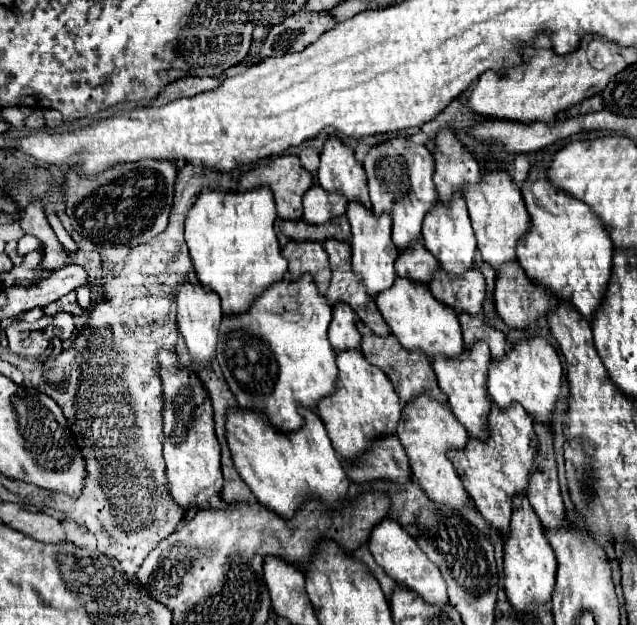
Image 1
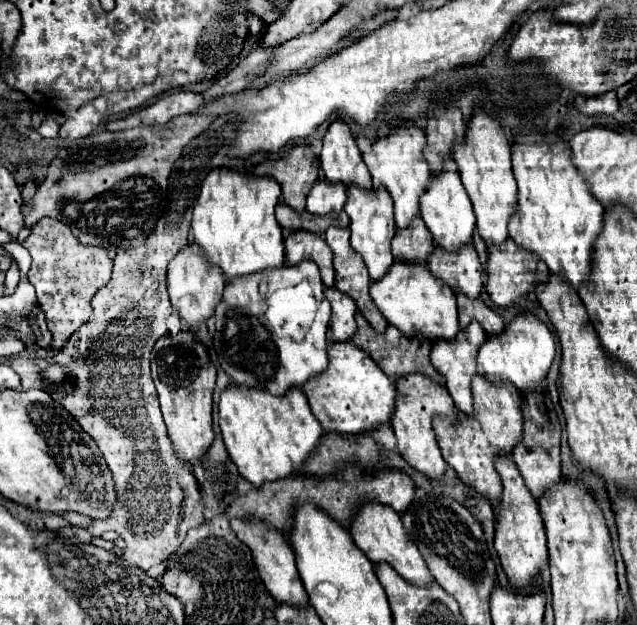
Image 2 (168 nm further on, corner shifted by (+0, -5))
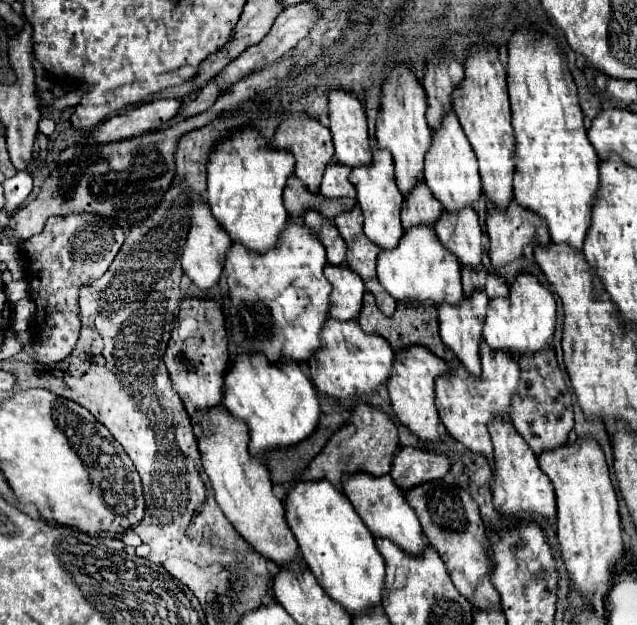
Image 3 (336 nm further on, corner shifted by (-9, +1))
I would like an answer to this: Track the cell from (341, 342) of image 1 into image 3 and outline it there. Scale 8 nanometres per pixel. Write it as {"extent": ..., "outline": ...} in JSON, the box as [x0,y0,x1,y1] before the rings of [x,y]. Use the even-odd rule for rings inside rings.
{"extent":[323,264,365,322],"outline":[[[327,264],[323,272],[333,286],[329,296],[329,306],[331,306],[329,314],[341,322],[357,318],[363,306],[363,292],[365,292],[365,286],[359,280],[359,276],[351,272],[345,264],[341,264],[339,268]]]}

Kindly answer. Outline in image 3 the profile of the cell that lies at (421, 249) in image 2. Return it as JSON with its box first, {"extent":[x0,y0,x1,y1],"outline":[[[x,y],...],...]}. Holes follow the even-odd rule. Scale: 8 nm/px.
{"extent":[401,180,443,230],"outline":[[[421,180],[419,188],[415,188],[415,192],[411,192],[411,196],[405,196],[403,200],[401,222],[405,230],[419,224],[433,226],[441,216],[441,212],[443,212],[443,206],[439,204],[439,200],[435,200],[435,196],[431,196],[429,188]]]}

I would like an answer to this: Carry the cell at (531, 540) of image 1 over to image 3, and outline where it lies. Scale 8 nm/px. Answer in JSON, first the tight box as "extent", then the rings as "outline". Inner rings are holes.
{"extent":[491,420,557,522],"outline":[[[491,420],[491,440],[493,440],[493,452],[495,452],[495,464],[493,464],[493,504],[499,512],[511,514],[511,516],[543,516],[549,522],[555,520],[557,508],[555,508],[555,492],[551,488],[551,480],[543,476],[543,470],[537,464],[537,456],[529,450],[529,444],[515,432],[515,426],[511,420]]]}

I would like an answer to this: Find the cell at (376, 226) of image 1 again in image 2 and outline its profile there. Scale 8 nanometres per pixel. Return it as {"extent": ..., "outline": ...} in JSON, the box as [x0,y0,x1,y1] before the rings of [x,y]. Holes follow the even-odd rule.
{"extent":[344,186,396,282],"outline":[[[350,186],[344,210],[350,216],[350,232],[352,232],[350,244],[352,244],[352,248],[362,256],[362,260],[370,272],[370,280],[372,282],[382,280],[384,274],[394,264],[394,258],[390,252],[390,242],[396,234],[396,224],[394,224],[394,208],[392,208],[390,194],[384,188],[380,188],[378,192],[374,192],[374,190],[366,192],[358,186]]]}

